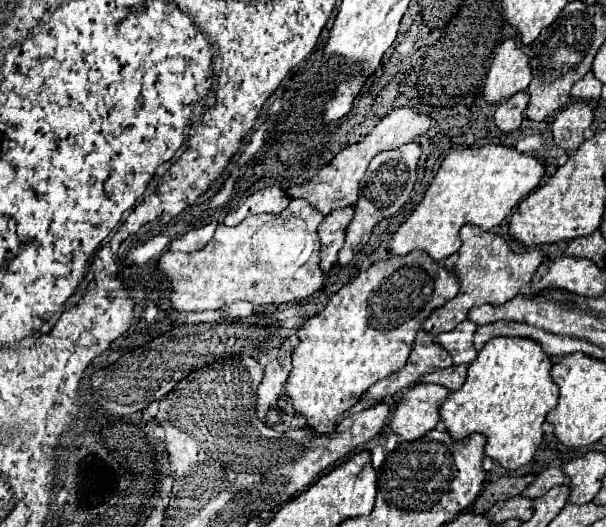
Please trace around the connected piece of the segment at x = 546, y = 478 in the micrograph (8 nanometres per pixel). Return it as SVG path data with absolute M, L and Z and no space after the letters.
M546 468L546 470L542 470L542 472L536 476L536 480L522 492L522 496L534 500L534 498L546 494L550 488L562 486L562 484L568 484L568 482L570 482L570 478L564 476L560 468Z

